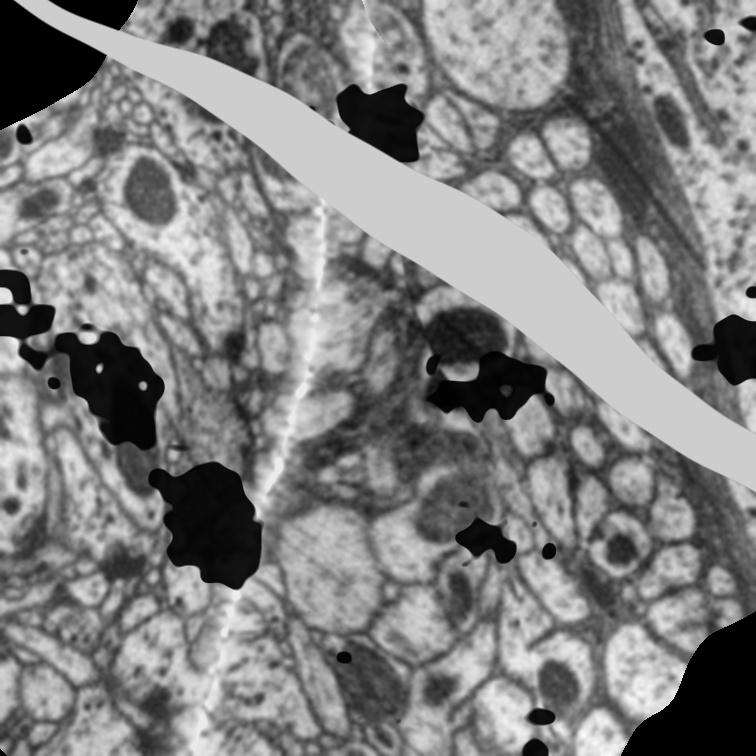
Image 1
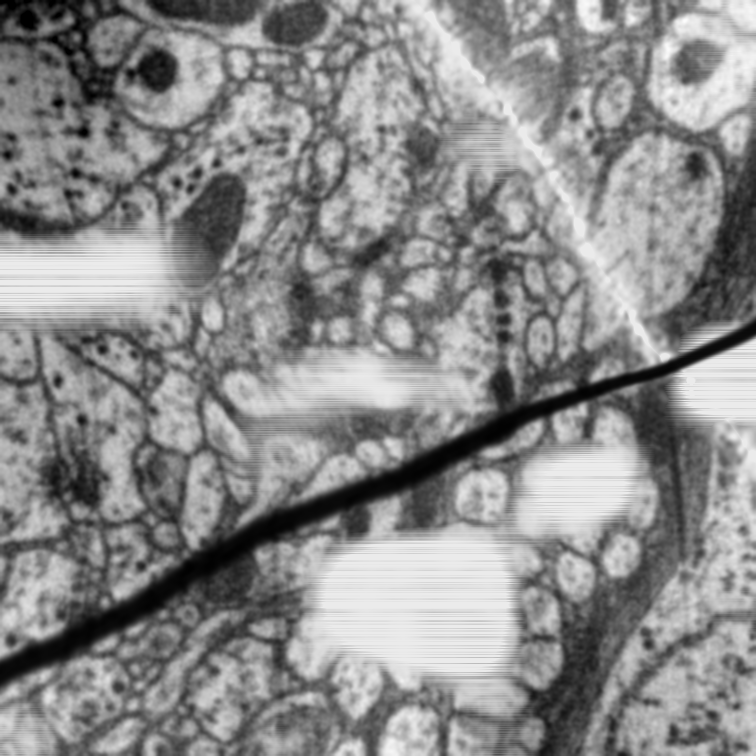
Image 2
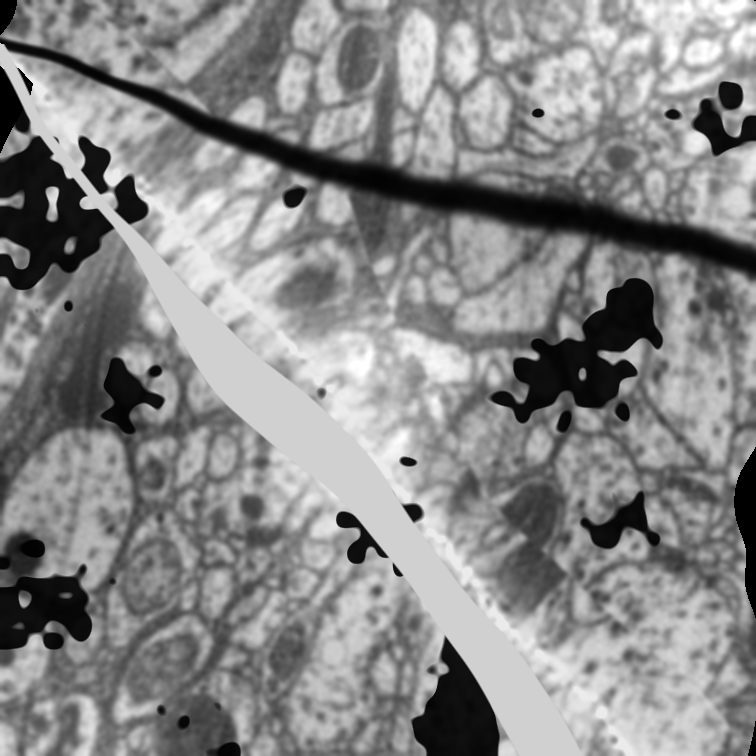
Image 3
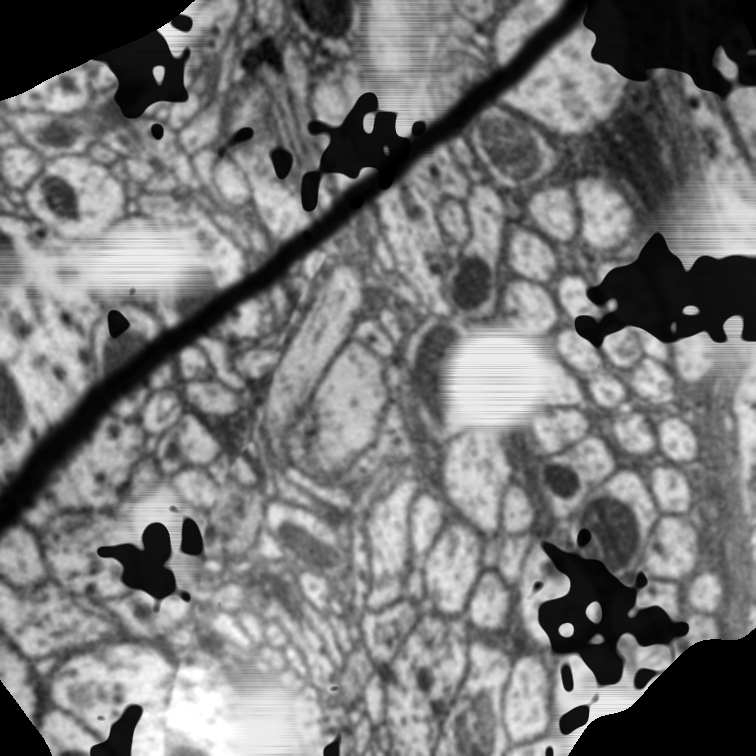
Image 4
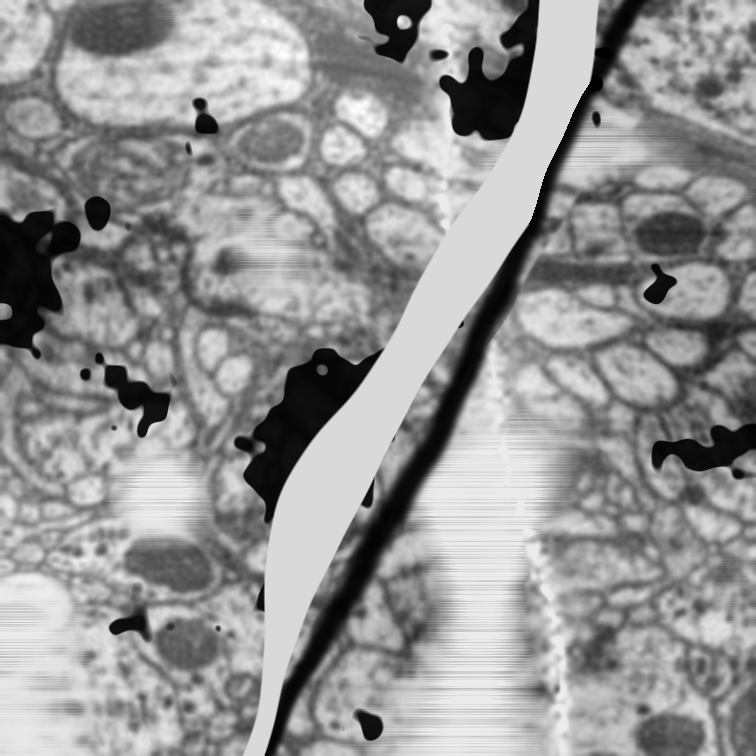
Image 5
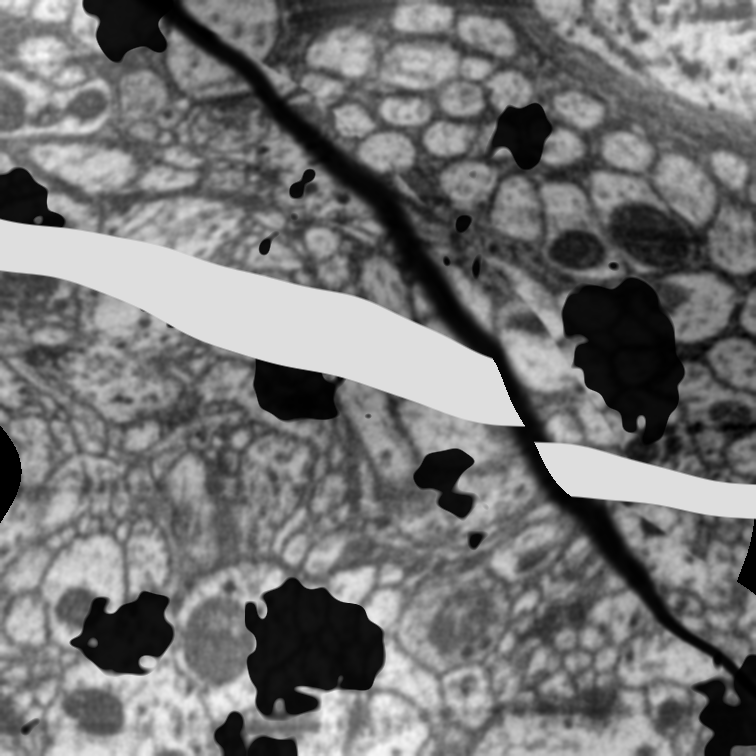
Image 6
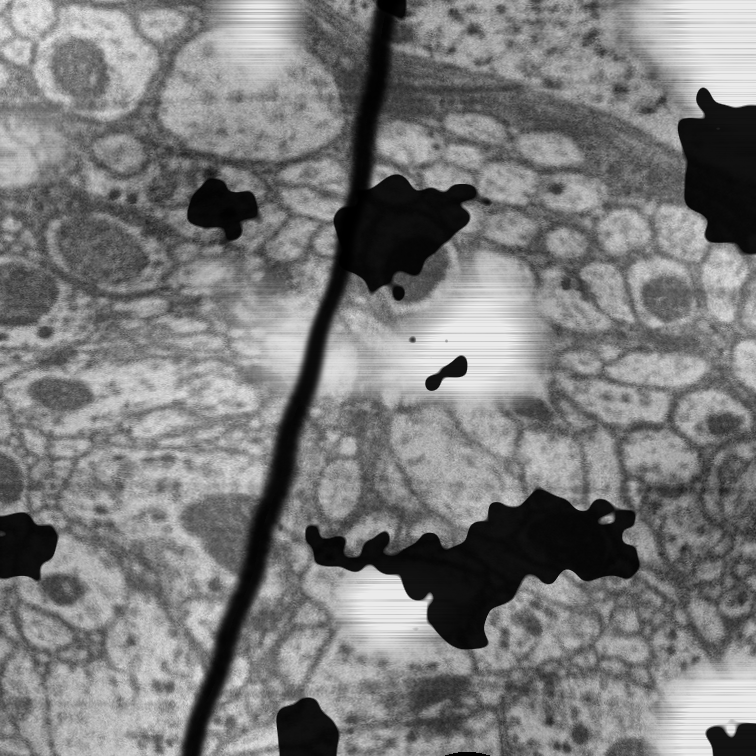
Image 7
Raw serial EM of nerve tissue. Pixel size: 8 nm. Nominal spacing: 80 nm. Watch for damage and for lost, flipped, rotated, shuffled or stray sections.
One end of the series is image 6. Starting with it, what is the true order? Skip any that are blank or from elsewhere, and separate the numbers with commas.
6, 4, 5, 3, 2, 7, 1

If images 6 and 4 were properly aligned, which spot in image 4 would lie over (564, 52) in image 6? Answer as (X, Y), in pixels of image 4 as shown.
(726, 408)

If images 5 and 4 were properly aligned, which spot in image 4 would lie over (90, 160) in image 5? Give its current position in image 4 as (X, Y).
(459, 64)

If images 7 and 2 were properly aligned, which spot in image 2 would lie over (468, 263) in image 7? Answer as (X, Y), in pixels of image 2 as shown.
(484, 470)

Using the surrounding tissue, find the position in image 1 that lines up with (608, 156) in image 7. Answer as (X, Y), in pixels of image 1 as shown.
(702, 376)

